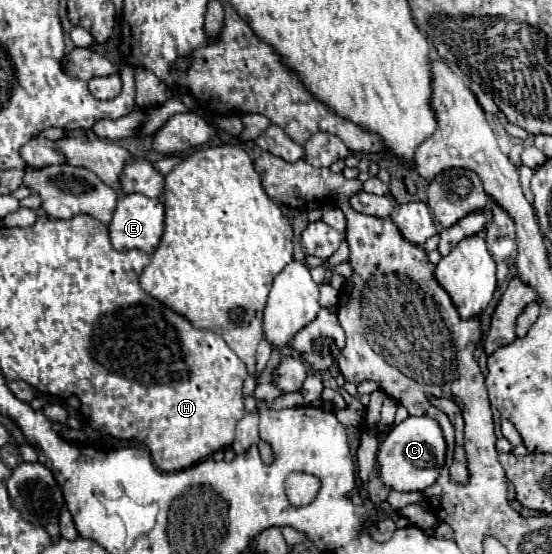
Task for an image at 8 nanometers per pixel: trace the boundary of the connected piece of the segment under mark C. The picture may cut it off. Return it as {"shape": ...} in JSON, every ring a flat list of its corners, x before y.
{"shape":[[408,417,402,423,394,425,392,431,382,439,378,447,378,465,380,465,380,481,394,491,424,491,430,487,444,465,446,441,442,437,442,429,430,417]]}

